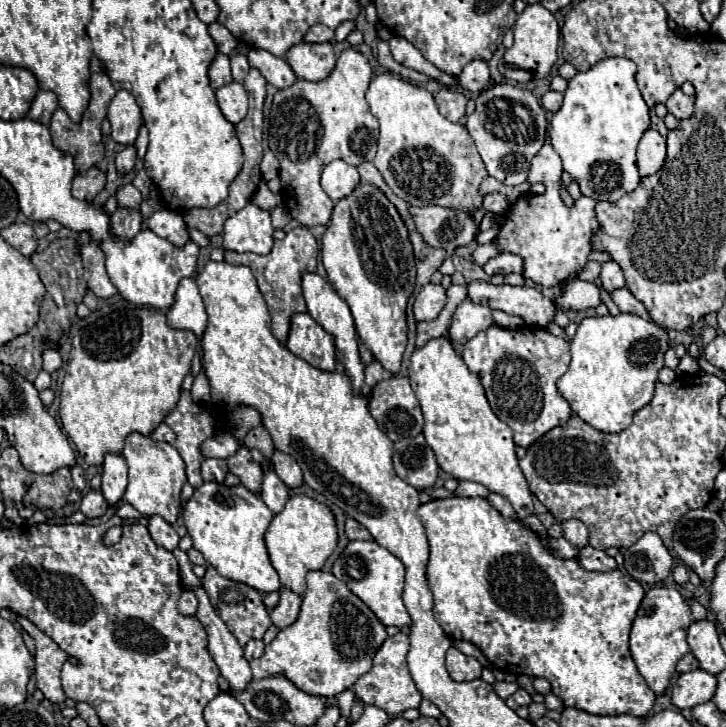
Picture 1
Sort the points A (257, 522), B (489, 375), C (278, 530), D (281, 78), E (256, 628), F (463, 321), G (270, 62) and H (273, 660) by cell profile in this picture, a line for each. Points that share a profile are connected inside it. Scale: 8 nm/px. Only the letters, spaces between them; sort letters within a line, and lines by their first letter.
A
B
C
D G
E
F
H

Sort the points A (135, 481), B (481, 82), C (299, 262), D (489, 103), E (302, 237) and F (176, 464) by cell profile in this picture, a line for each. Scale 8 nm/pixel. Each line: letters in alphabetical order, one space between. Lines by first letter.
A F
B
C E
D

